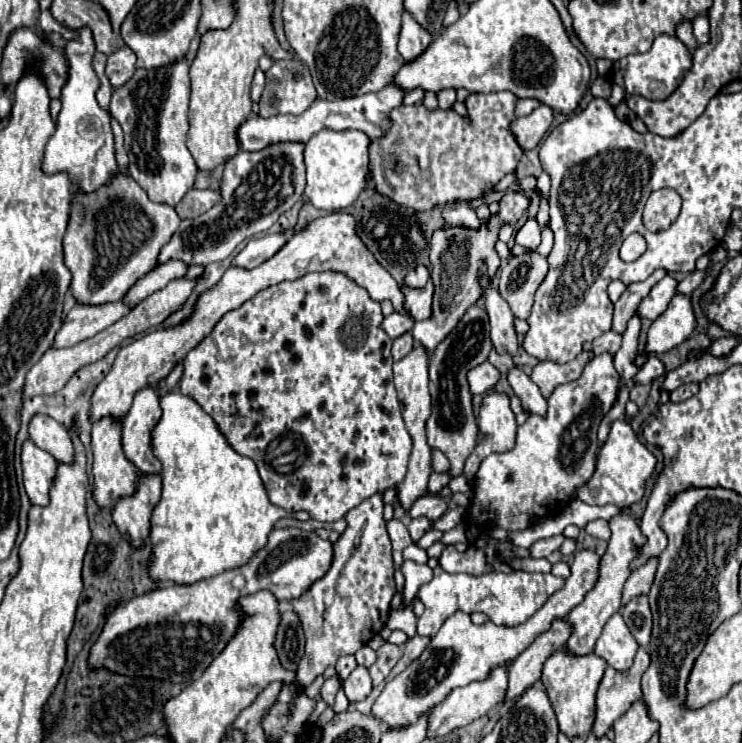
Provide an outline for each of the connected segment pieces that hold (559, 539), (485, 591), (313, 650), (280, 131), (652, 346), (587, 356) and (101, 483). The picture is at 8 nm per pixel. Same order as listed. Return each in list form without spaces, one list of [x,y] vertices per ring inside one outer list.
[[[555,535],[555,537],[549,537],[549,539],[541,539],[537,543],[531,545],[531,557],[539,559],[539,557],[549,557],[553,551],[557,551],[561,547],[561,543],[565,541],[563,535]]]
[[[441,567],[433,569],[433,579],[419,587],[417,599],[425,605],[423,615],[417,621],[417,633],[423,637],[433,637],[443,621],[455,613],[485,613],[495,625],[519,625],[527,621],[547,599],[553,591],[563,587],[563,579],[555,577],[551,573],[527,573],[527,571],[515,571],[515,573],[487,573],[481,577],[471,577],[465,573],[447,573]]]
[[[375,493],[369,501],[351,509],[345,519],[347,529],[337,543],[333,543],[331,569],[315,581],[305,595],[293,599],[293,609],[299,615],[307,637],[305,655],[297,669],[297,677],[301,677],[295,685],[297,691],[303,691],[329,665],[335,665],[341,655],[353,655],[367,645],[367,641],[385,627],[389,617],[389,603],[395,595],[395,569],[383,519],[383,495]]]
[[[389,85],[383,91],[377,93],[367,93],[361,97],[349,97],[349,99],[335,99],[335,101],[323,101],[317,99],[313,101],[313,105],[299,113],[299,115],[275,115],[269,119],[261,119],[259,115],[251,115],[239,129],[237,129],[237,141],[239,147],[245,151],[261,151],[265,145],[271,145],[273,141],[309,141],[317,131],[321,131],[323,127],[327,129],[357,129],[363,131],[365,135],[369,135],[371,139],[381,137],[385,133],[385,129],[389,127],[387,123],[387,113],[389,109],[401,105],[401,99],[405,95],[405,89],[401,89],[399,85]]]
[[[675,295],[665,313],[651,323],[647,331],[645,349],[635,357],[635,365],[641,367],[649,355],[659,355],[681,345],[693,329],[695,329],[695,317],[689,297]]]
[[[583,351],[579,357],[575,357],[573,361],[565,363],[565,365],[557,365],[557,363],[549,363],[549,361],[541,361],[533,367],[531,373],[531,381],[537,383],[541,387],[541,395],[551,395],[551,391],[557,385],[575,381],[577,377],[581,377],[585,365],[593,359],[593,351]]]
[[[107,415],[103,419],[99,419],[97,423],[93,423],[93,479],[95,479],[95,489],[93,489],[93,497],[101,507],[113,507],[113,503],[119,497],[131,495],[135,491],[137,485],[137,469],[135,465],[127,459],[125,451],[123,451],[123,423],[119,417]]]

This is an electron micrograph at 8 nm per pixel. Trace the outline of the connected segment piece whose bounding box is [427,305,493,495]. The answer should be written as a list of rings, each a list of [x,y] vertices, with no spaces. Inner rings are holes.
[[[473,305],[467,309],[465,317],[461,317],[461,321],[453,329],[453,333],[449,333],[449,337],[445,337],[445,341],[441,341],[431,355],[429,391],[431,391],[431,399],[433,399],[433,413],[427,421],[427,439],[429,439],[431,447],[441,449],[447,455],[447,459],[451,461],[449,473],[431,473],[427,491],[433,495],[437,495],[443,487],[447,487],[453,477],[459,477],[463,473],[465,459],[471,455],[471,451],[477,445],[479,429],[477,429],[477,421],[475,421],[473,409],[471,409],[467,371],[471,367],[479,365],[481,361],[485,361],[491,349],[493,349],[493,345],[489,339],[489,317],[483,307]]]

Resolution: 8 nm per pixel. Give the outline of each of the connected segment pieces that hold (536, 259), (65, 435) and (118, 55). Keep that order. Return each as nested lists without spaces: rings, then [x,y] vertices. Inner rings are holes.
[[[535,251],[513,257],[499,277],[499,293],[509,303],[517,319],[527,319],[533,307],[535,291],[539,289],[545,273],[549,271],[547,259]]]
[[[33,415],[29,423],[29,439],[49,451],[57,461],[73,461],[73,445],[69,431],[49,415]]]
[[[121,47],[119,51],[111,53],[107,57],[105,73],[107,73],[107,77],[115,89],[125,85],[135,73],[135,53],[129,47]]]

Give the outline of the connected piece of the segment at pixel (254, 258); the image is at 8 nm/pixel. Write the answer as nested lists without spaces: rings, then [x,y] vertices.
[[[265,235],[261,239],[251,239],[243,251],[237,253],[237,257],[233,259],[233,267],[243,267],[243,269],[255,269],[257,265],[261,265],[263,261],[267,261],[269,257],[273,257],[273,253],[277,253],[277,249],[281,249],[281,245],[285,245],[285,235]]]

